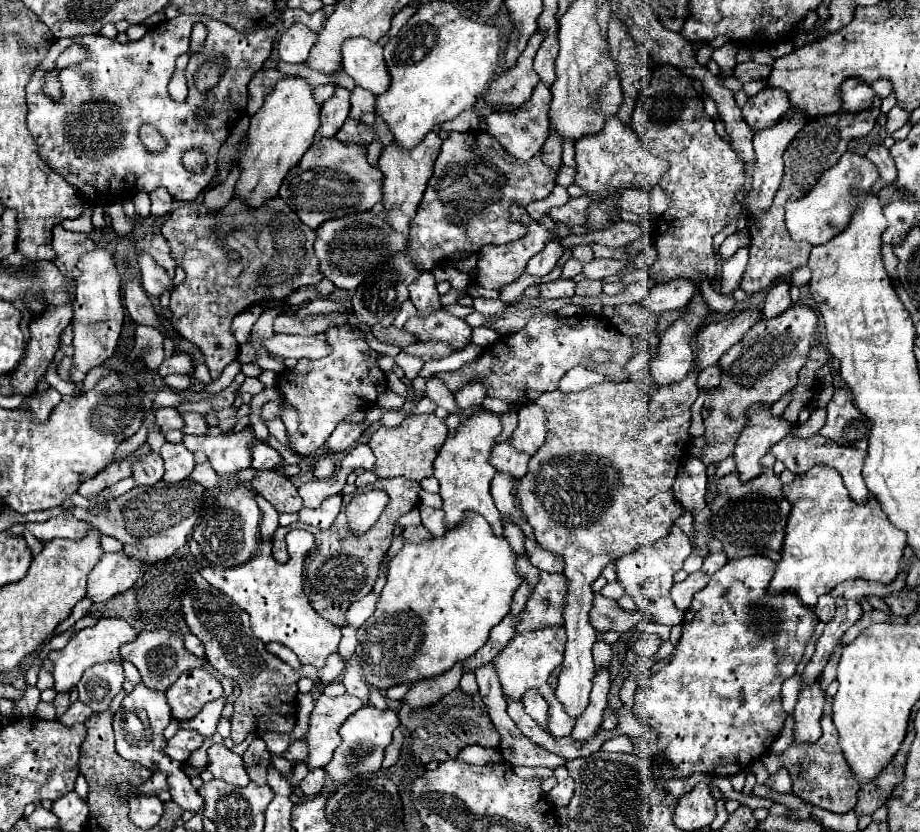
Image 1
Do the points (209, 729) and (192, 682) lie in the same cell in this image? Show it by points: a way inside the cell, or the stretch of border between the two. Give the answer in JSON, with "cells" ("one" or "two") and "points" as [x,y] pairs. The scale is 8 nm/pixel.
{"cells":"two","points":[[177,721],[191,720],[197,713],[199,713],[199,711],[201,711],[201,709],[203,709],[205,705],[208,705],[210,702],[217,701]]}

